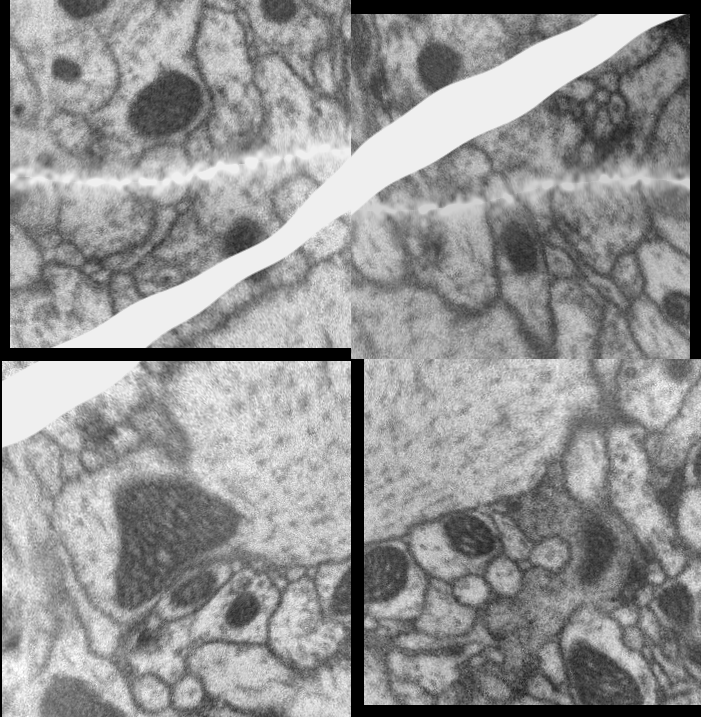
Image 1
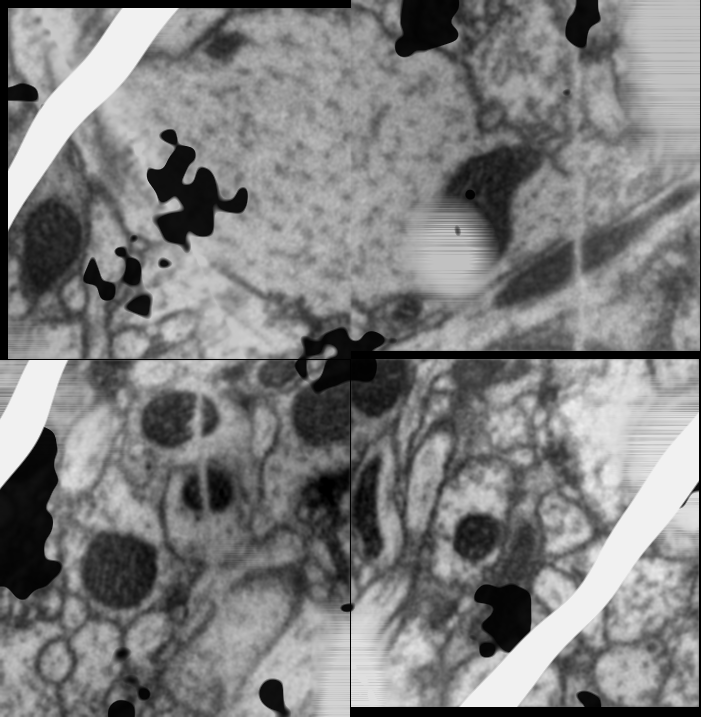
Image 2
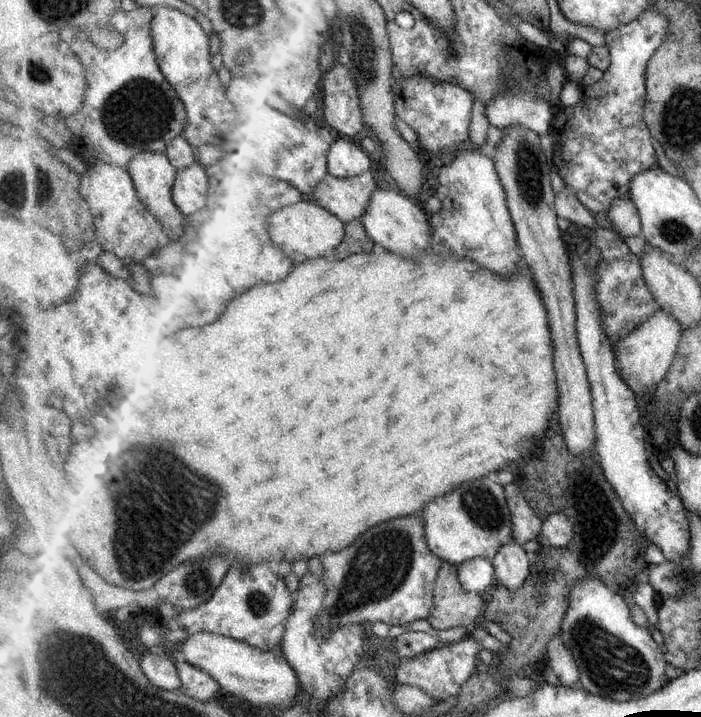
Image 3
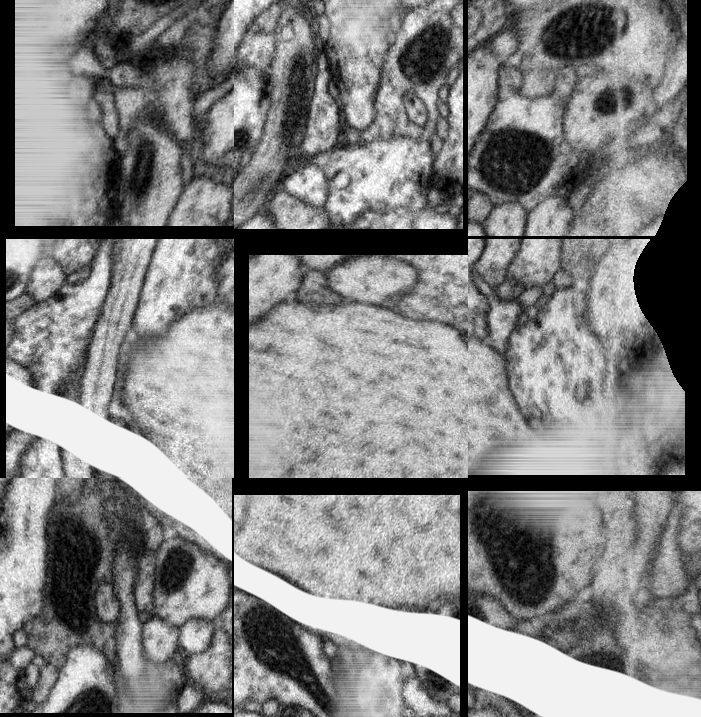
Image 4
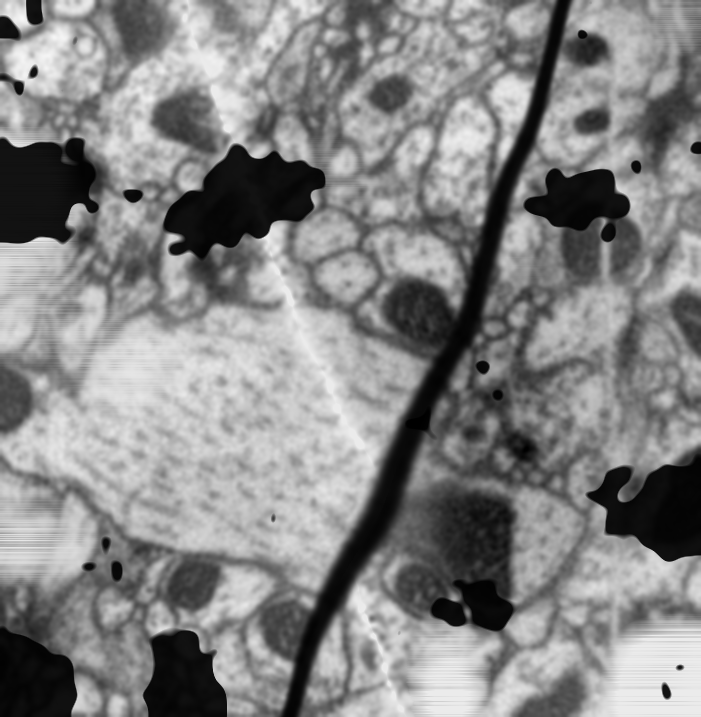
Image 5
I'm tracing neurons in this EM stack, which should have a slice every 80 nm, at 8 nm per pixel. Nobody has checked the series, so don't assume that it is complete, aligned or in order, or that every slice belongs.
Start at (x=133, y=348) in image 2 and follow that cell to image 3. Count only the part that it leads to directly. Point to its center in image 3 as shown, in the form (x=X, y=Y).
(x=510, y=567)

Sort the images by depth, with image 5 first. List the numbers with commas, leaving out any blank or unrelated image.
5, 1, 3, 4, 2

